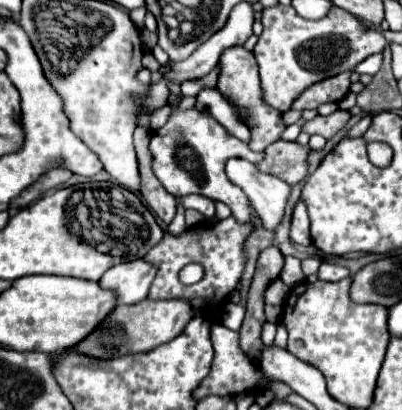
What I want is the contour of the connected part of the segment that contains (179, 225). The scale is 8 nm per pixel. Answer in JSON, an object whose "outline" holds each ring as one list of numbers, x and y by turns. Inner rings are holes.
{"outline":[[178,205,176,215,168,226,168,231,173,235,180,235,180,233,187,230,188,226,185,222,185,208,182,207,182,205]]}

